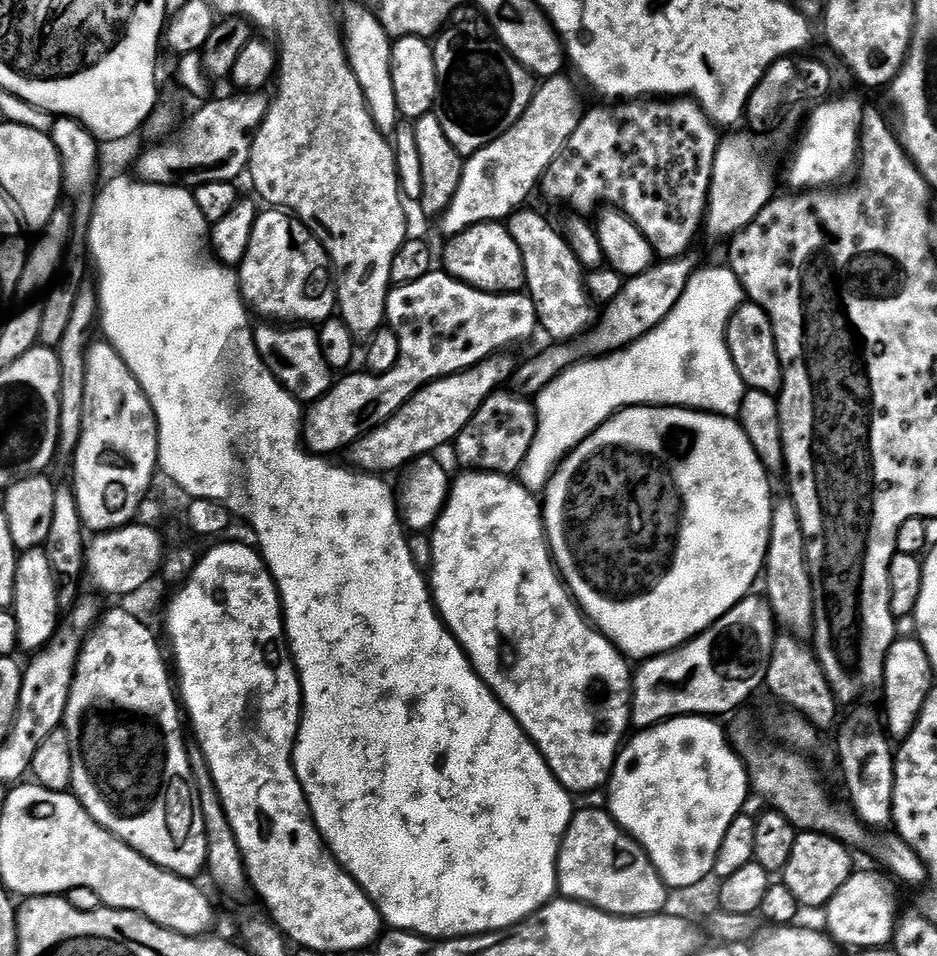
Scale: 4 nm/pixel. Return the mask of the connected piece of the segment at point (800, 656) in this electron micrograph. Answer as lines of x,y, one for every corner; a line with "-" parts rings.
784,634
777,635
774,642
774,650
772,651
772,661
768,667
768,678
766,681
767,691
772,691
774,695
781,696
787,707
793,713
799,714
808,721
809,724
815,726
817,729
823,730
828,728
836,720
836,708
838,709
838,701
834,690
830,686
830,682
826,678
826,674
820,665
820,659
816,656
813,645
811,643
803,644
799,640
799,635
788,634
792,636
784,636

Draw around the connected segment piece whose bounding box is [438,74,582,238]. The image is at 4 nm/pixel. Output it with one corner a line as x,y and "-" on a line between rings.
567,75
549,76
535,89
532,100
526,106
522,118
506,130
494,142
490,142
473,156
467,157
462,170
462,182
458,182
458,194
439,217
445,237
462,234
476,224
504,222
513,212
521,211
532,191
541,187
548,168
562,154
566,142
578,130
582,115
580,96
567,80

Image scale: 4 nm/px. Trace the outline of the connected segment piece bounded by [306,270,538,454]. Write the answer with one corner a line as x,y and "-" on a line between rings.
431,270
417,281
395,285
388,293
386,324
400,336
401,354
397,364
388,373
380,375
373,375
368,370
341,375
344,377
341,380
339,377
325,396
311,405
306,414
306,444
311,451
317,454
332,454
328,452
351,449
365,432
379,428
400,407
410,402
410,398
414,398
418,390
435,380
465,372
467,368
503,353
503,348
520,344
538,332
536,304
531,296
523,291
484,292
443,270

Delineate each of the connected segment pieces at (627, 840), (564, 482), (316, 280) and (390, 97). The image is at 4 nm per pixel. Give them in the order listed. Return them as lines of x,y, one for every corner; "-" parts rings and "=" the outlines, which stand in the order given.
584,808
573,815
570,826
560,842
560,857
556,867
558,892
561,897
579,900
601,908
611,916
659,916
668,904
670,889
650,862
648,853
621,828
611,812
600,808
=
637,406
634,408
623,408
620,412
615,412
602,426
598,426
598,430
594,430
594,434
587,436
576,447
575,451
556,469
555,475
552,476
552,481
543,493
544,527
548,533
548,546
552,549
552,558
556,561
556,566
561,577
566,581
569,592
572,593
576,603
580,605
584,615
624,653
625,657
631,658
633,661
636,659
636,662
643,662
651,657
661,656
663,652
673,652
676,648
680,648
682,645
688,643
689,640
694,639
696,636
701,636
714,622
718,622
718,618
725,616
737,602
749,595
755,589
752,588
755,584
757,587
758,581
761,579
764,571
764,559
768,553
770,526
772,525
774,495
772,496
772,484
768,481
768,476
770,476
769,469
764,467
764,464
754,450
754,446
750,442
750,438
746,438
743,428
740,427
735,419
718,416
710,412
698,412
695,408
681,408
679,406
=
273,207
264,211
256,217
254,234
250,234
250,246
238,266
238,279
245,301
264,315
261,317
275,318
280,322
323,322
329,319
337,311
338,305
334,269
328,251
322,247
319,238
291,212
=
363,6
350,9
345,20
343,17
342,32
351,68
355,72
355,77
358,78
359,85
363,88
363,96
367,100
368,109
374,118
375,125
384,136
393,137
400,115
394,97
392,38
378,22
376,16

